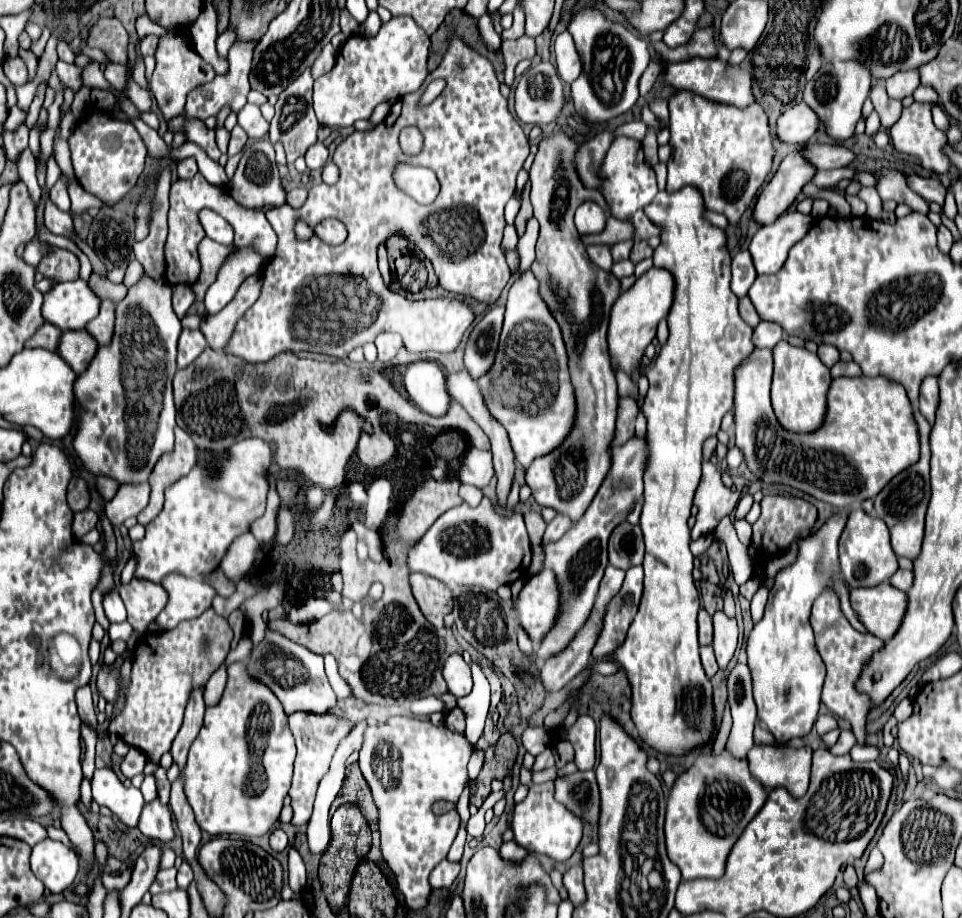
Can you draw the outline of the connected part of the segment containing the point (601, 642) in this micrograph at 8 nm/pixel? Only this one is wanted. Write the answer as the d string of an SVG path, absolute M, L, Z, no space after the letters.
M630 567L626 571L626 579L618 595L614 595L612 603L606 607L602 631L596 639L596 647L592 649L592 657L608 655L624 641L624 635L638 611L640 595L642 595L642 567Z

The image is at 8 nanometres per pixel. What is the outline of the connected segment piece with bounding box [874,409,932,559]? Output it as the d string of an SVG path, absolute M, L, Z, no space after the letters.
M914 409L914 419L918 425L918 433L920 433L920 459L918 463L914 463L912 467L900 471L900 475L896 475L894 479L888 481L888 485L880 491L880 495L876 495L874 499L874 511L876 515L888 525L890 529L890 537L892 537L892 549L898 557L908 557L914 559L920 553L920 545L922 545L922 537L924 537L924 515L926 515L926 507L928 507L928 499L930 499L930 423L920 415L918 409Z

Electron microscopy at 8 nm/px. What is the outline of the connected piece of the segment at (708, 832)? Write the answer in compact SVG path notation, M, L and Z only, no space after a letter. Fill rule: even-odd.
M728 749L720 755L698 753L694 765L676 777L666 805L666 851L670 861L678 865L682 879L722 877L728 851L760 811L766 797L766 787L752 779L746 759L736 759ZM714 787L722 787L722 791L714 791Z

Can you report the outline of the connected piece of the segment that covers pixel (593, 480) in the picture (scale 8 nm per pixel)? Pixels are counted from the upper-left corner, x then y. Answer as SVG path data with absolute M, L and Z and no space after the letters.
M554 131L550 137L540 141L540 151L530 169L530 199L534 205L534 217L540 223L532 273L540 283L540 297L562 329L568 351L568 371L576 395L576 423L572 427L572 435L568 435L568 439L564 439L564 443L550 455L534 459L524 475L538 505L552 507L574 521L584 515L612 465L610 445L616 431L618 393L616 377L610 369L606 329L610 309L620 295L620 281L610 271L604 271L590 261L580 233L574 227L574 211L582 201L592 199L606 207L602 195L596 189L586 189L576 175L576 145L578 143L562 131Z

